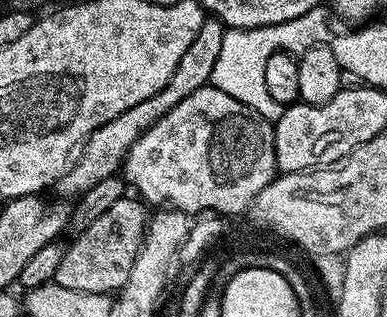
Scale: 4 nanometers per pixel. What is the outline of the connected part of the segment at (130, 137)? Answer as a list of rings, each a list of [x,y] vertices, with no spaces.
[[[207,16],[200,31],[196,31],[196,39],[192,39],[192,44],[188,47],[188,51],[184,51],[180,63],[176,63],[176,71],[172,71],[172,79],[168,79],[168,83],[164,83],[164,87],[160,87],[160,91],[152,95],[152,99],[144,99],[144,103],[136,103],[136,107],[128,107],[124,115],[116,115],[116,119],[108,119],[108,123],[104,123],[99,129],[90,133],[81,146],[80,156],[56,183],[57,196],[62,199],[77,199],[84,191],[88,191],[88,187],[96,187],[100,179],[115,176],[123,168],[128,151],[132,151],[132,143],[140,139],[144,130],[152,127],[156,119],[164,119],[164,115],[168,115],[168,111],[172,111],[176,103],[188,99],[192,91],[200,91],[205,85],[210,84],[212,67],[216,67],[216,58],[220,55],[220,46],[224,44],[226,30],[226,26],[221,21]]]

